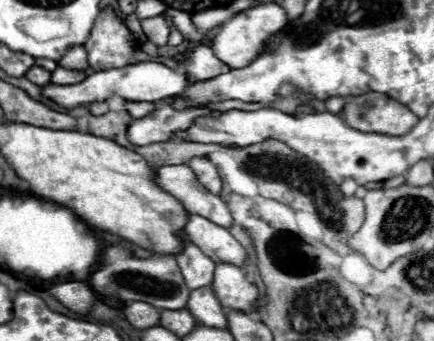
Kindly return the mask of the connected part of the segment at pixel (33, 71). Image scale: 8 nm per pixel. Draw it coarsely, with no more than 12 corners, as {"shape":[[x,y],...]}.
{"shape":[[32,66],[26,78],[38,86],[50,86],[52,74]]}

